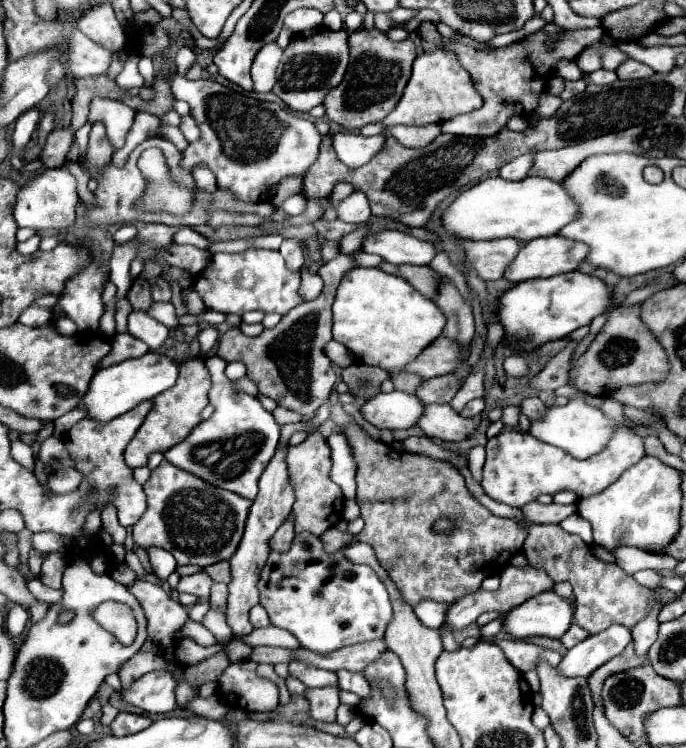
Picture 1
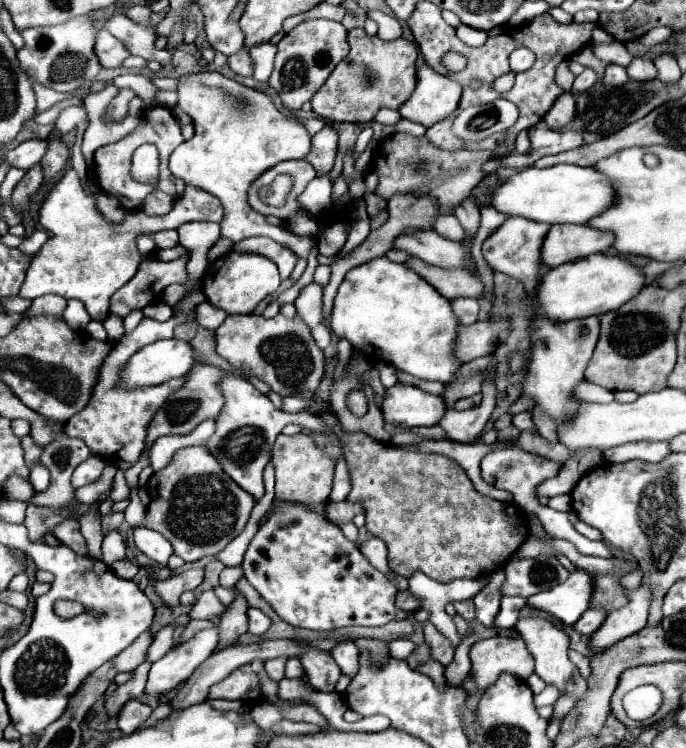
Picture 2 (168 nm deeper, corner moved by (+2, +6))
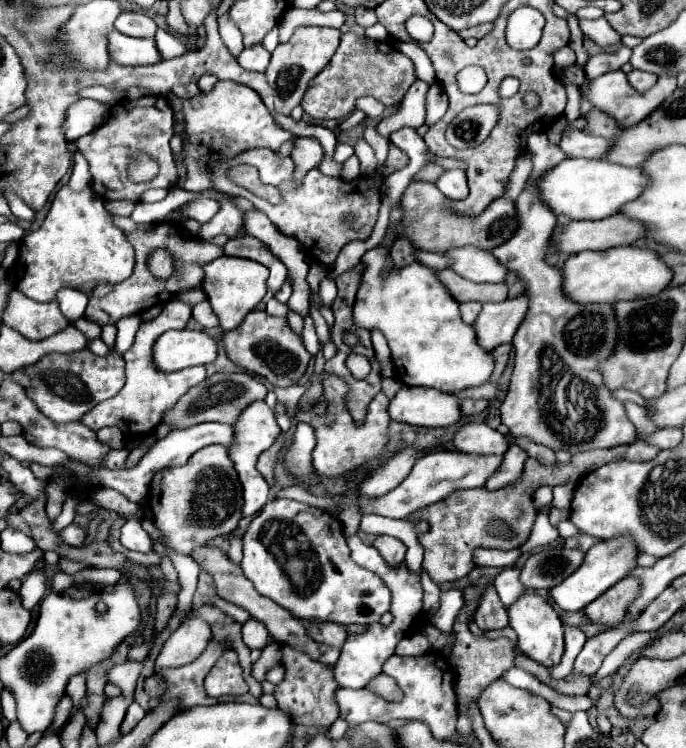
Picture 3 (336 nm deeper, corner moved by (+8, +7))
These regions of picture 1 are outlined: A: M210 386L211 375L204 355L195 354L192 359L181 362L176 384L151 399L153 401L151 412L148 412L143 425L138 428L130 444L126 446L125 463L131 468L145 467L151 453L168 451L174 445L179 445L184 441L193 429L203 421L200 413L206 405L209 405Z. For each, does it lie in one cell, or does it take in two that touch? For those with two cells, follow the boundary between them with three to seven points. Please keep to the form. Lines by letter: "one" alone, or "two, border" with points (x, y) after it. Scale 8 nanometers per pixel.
A: one

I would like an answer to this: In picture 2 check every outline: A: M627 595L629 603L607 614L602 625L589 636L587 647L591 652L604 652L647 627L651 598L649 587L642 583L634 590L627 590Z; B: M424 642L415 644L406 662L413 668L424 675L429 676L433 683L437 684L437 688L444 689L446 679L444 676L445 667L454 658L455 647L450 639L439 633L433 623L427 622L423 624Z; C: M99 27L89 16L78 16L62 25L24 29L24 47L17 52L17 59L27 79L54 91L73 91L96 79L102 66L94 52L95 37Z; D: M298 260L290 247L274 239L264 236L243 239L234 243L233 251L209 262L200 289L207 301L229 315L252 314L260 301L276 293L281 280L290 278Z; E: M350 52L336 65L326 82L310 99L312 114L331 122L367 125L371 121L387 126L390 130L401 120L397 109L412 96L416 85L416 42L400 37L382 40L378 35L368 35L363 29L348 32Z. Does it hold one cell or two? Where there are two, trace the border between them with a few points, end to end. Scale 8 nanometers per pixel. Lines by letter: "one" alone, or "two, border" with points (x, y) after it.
A: one
B: two, border (424, 642), (429, 644), (431, 654), (444, 668)
C: one
D: two, border (233, 250), (263, 254), (277, 266), (281, 279)
E: two, border (396, 110), (384, 107), (374, 116), (375, 119)

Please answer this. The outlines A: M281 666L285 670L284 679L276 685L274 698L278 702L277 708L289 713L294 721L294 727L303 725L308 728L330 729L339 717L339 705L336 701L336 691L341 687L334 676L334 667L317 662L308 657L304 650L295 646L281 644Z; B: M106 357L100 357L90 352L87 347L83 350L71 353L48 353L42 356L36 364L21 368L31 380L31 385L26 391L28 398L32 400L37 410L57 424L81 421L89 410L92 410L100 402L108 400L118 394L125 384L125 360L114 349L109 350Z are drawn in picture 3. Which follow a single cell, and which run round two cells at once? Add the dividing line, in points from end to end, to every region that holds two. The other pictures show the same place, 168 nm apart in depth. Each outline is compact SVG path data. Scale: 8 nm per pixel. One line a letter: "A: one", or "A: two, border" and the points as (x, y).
A: one
B: one

